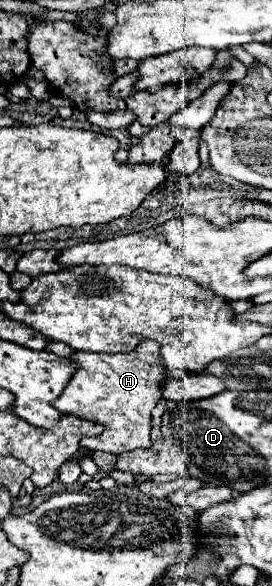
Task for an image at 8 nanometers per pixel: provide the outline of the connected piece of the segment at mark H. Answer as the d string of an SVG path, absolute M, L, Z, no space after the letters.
M140 341L128 353L92 353L74 351L70 357L76 363L76 373L52 405L66 415L80 415L104 425L104 433L96 437L82 437L80 445L104 453L124 453L132 449L150 447L150 419L160 395L164 365L160 363L160 347L156 341Z

